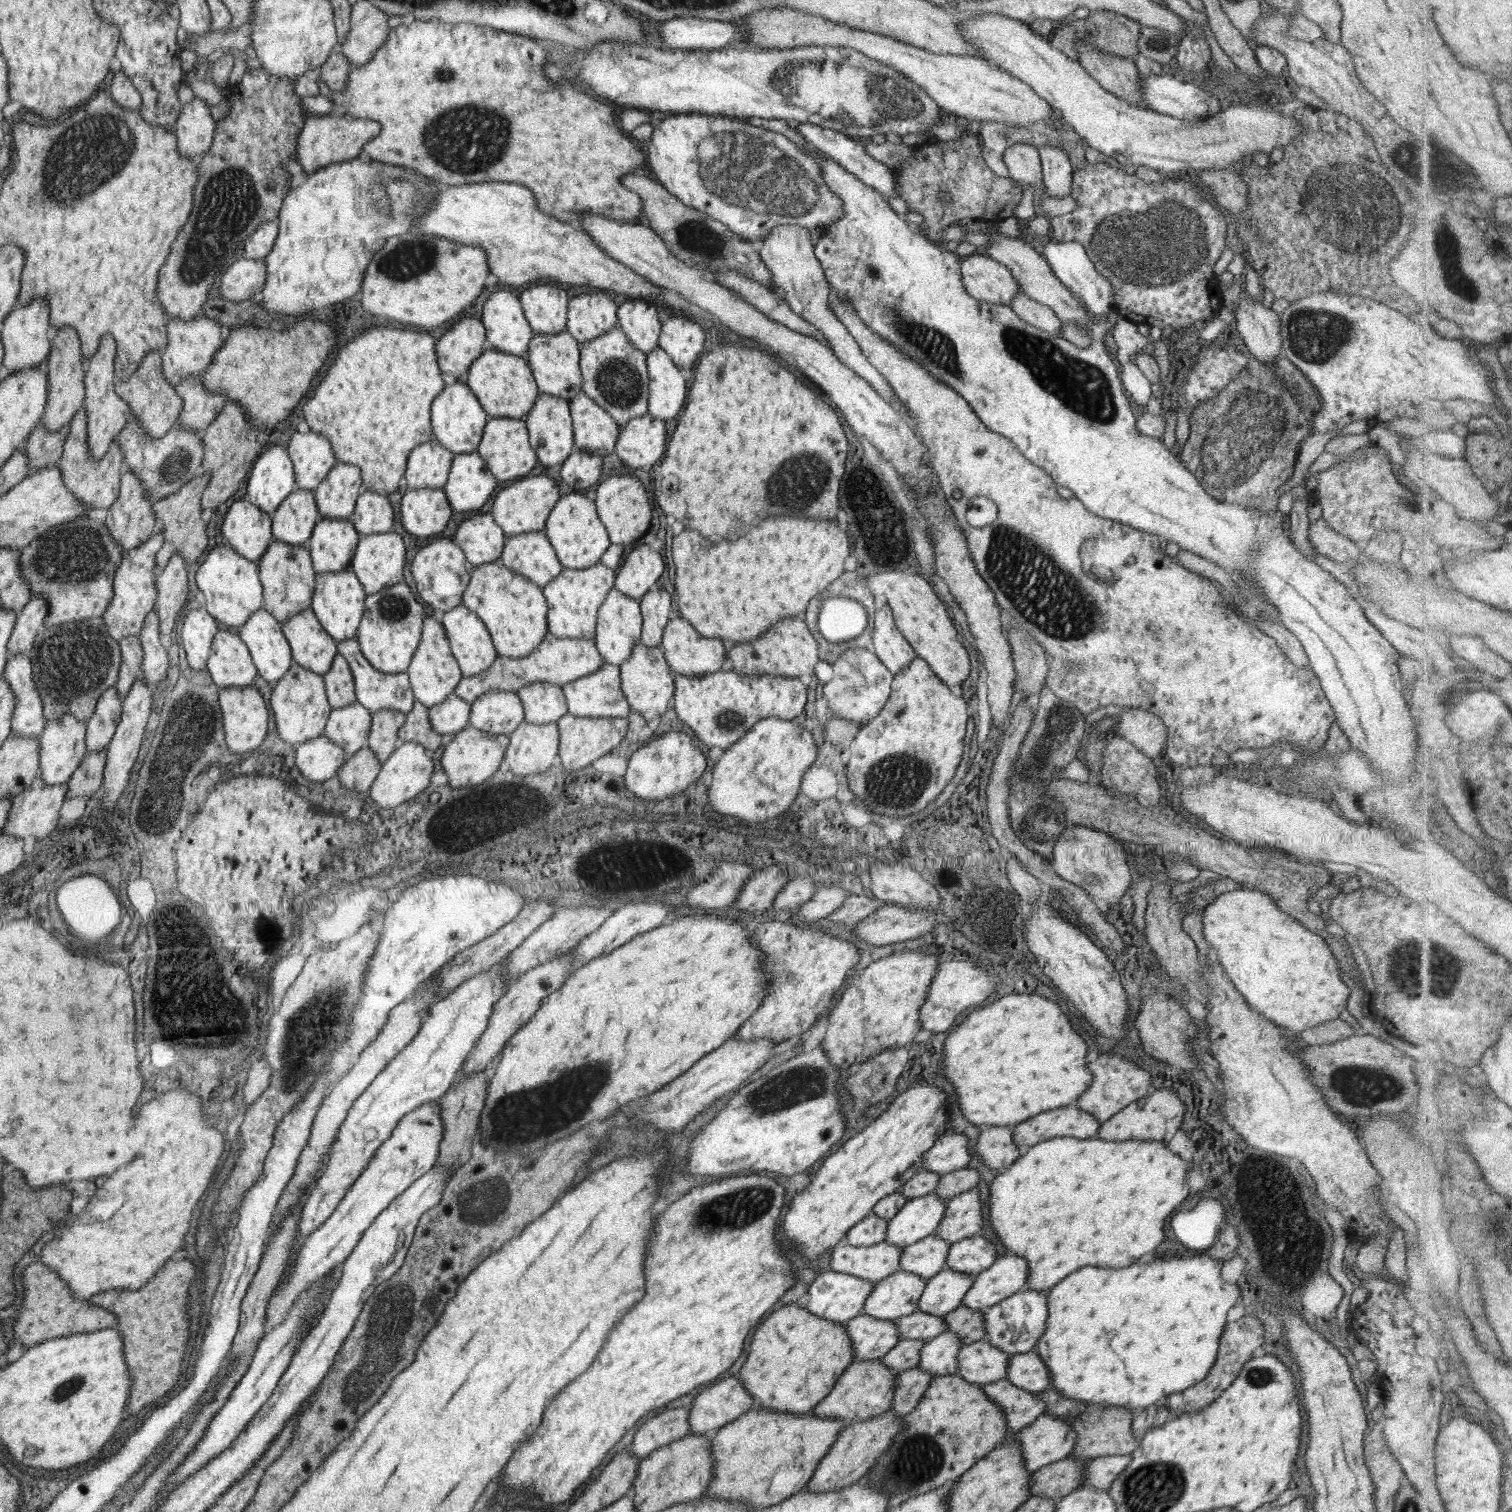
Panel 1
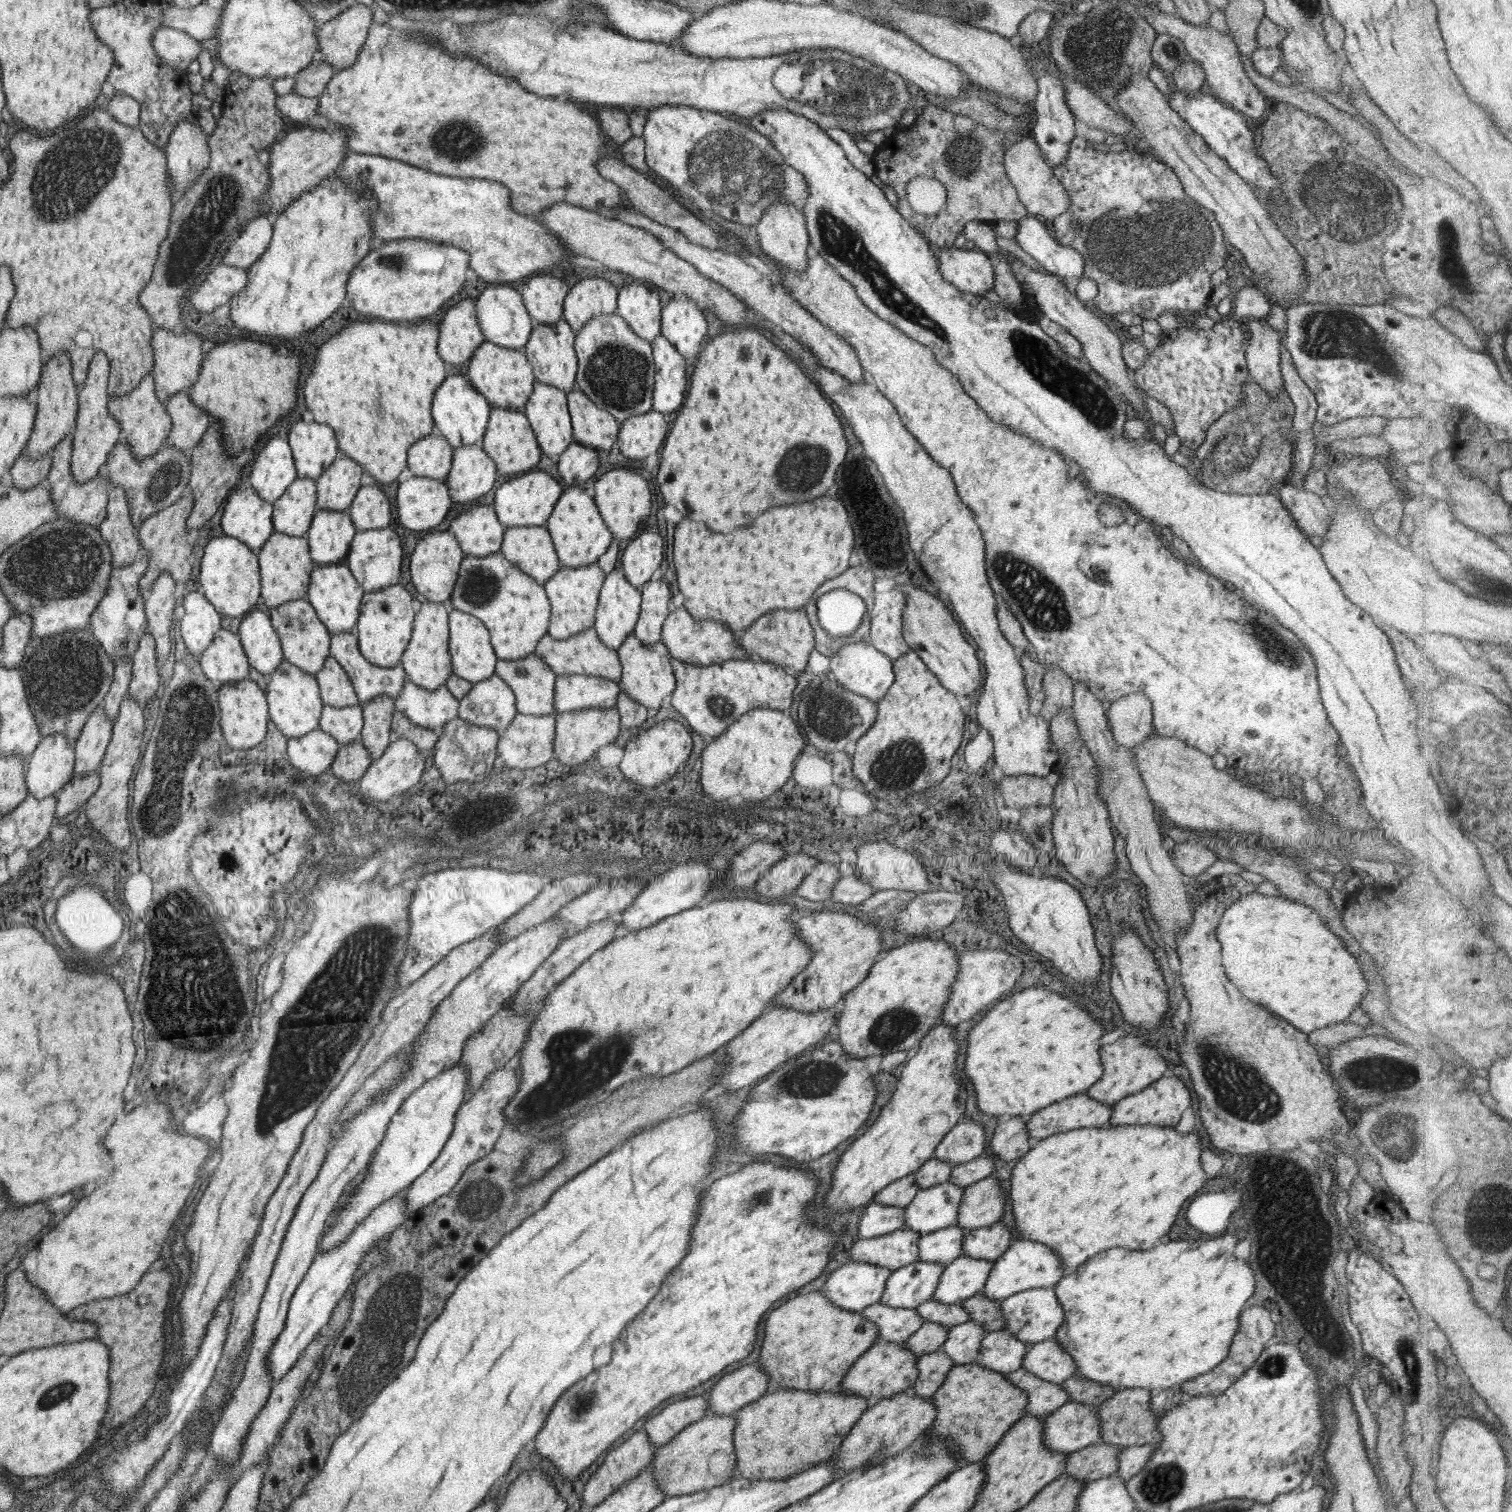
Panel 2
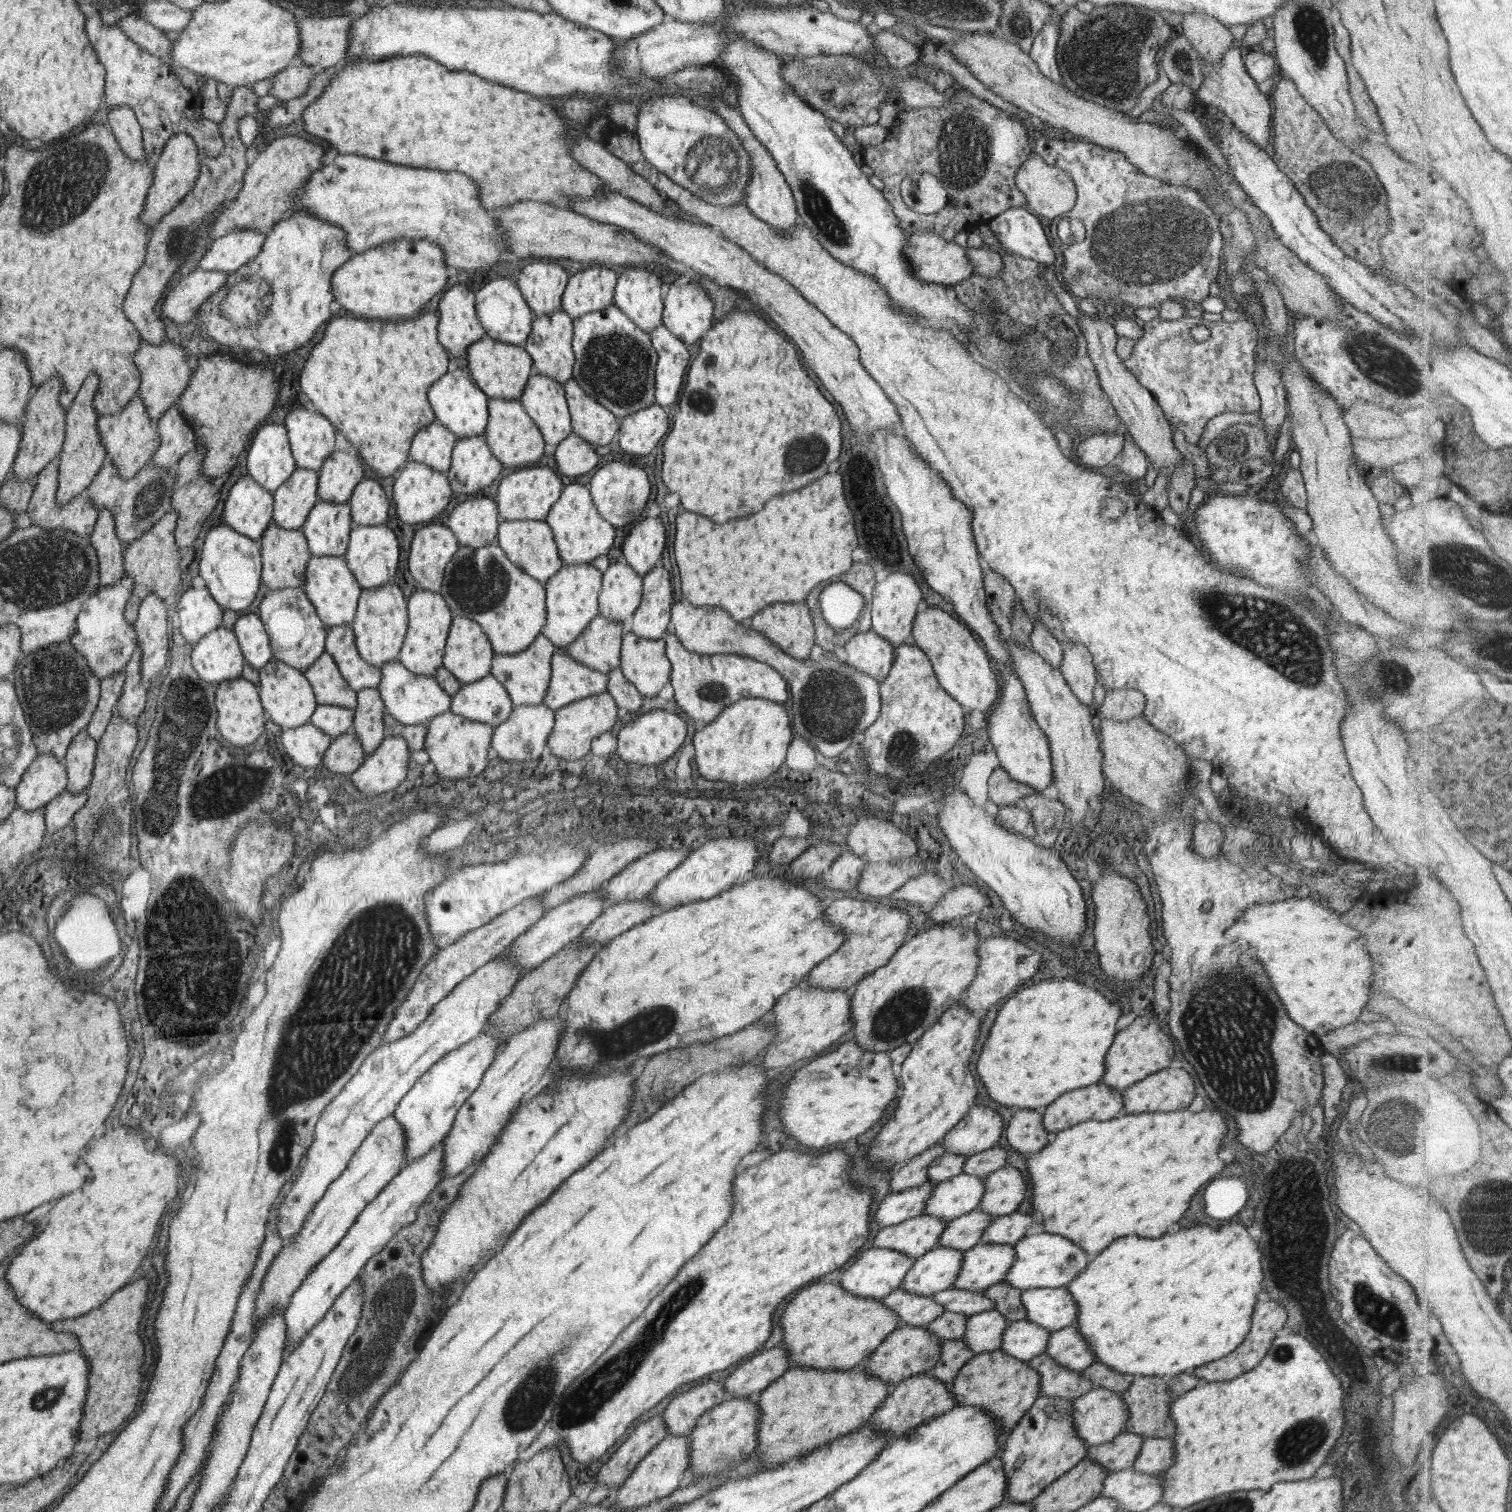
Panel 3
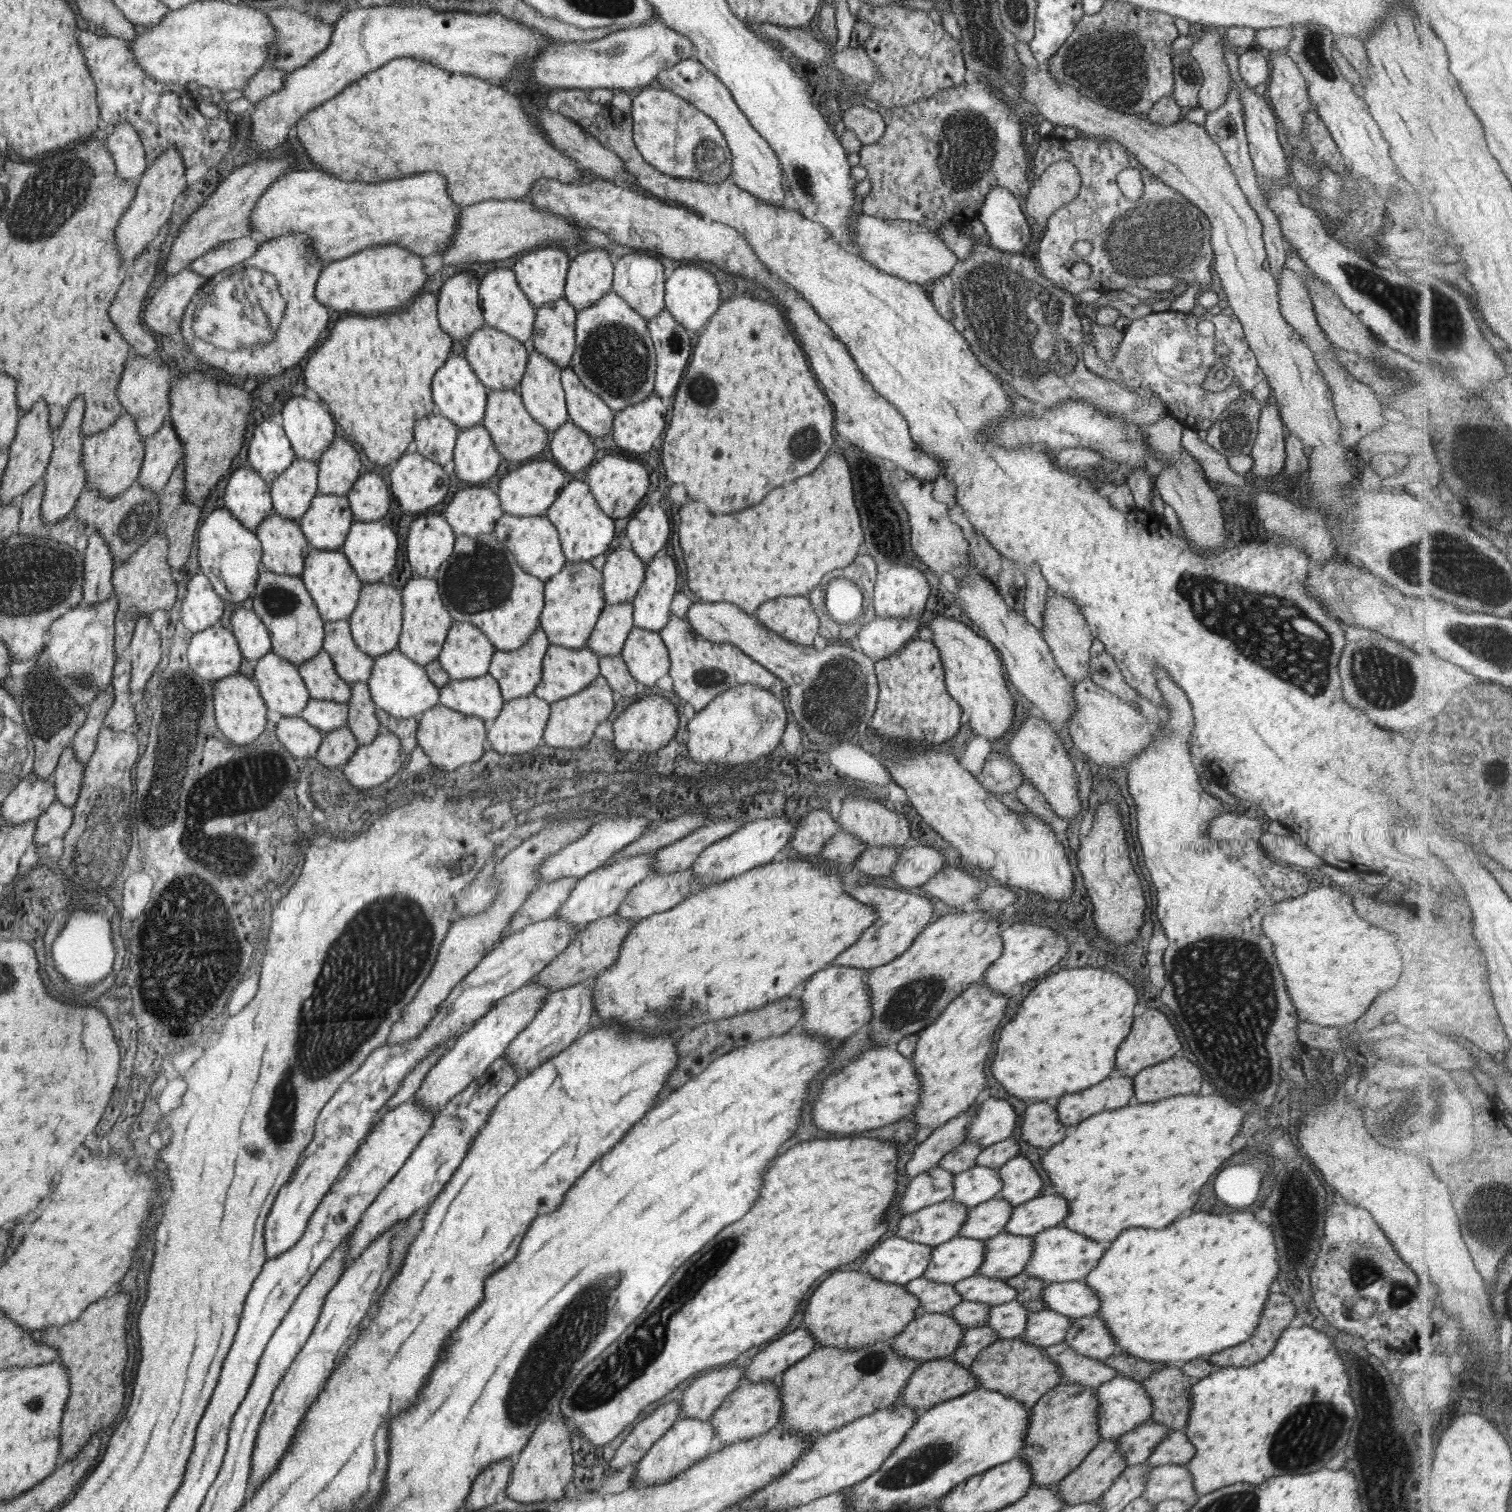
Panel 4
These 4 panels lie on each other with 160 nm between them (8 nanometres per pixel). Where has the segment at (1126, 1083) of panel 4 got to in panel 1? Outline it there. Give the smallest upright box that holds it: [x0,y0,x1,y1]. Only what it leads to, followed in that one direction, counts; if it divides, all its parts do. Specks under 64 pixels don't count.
[1011,1106,1100,1154]

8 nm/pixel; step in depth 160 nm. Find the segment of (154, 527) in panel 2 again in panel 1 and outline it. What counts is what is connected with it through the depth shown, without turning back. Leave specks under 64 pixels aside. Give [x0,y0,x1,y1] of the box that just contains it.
[152,474,210,571]

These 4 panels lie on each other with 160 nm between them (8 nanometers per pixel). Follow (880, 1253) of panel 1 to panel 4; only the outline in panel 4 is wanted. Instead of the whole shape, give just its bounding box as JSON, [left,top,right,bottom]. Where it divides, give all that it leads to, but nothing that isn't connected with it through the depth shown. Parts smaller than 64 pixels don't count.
[895,1199,968,1247]

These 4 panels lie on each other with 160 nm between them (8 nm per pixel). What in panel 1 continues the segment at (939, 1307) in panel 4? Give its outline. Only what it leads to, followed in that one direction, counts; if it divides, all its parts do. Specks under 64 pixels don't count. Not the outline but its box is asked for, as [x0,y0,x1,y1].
[843,1313,899,1361]

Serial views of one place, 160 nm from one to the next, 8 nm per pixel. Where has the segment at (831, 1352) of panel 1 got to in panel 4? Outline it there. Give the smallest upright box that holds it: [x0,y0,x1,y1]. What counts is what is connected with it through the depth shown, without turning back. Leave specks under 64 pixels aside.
[803,1271,919,1348]

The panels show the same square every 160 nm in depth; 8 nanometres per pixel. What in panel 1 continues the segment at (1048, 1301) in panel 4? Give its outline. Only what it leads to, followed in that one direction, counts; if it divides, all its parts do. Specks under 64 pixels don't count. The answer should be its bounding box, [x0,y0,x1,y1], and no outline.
[983,1288,1047,1354]

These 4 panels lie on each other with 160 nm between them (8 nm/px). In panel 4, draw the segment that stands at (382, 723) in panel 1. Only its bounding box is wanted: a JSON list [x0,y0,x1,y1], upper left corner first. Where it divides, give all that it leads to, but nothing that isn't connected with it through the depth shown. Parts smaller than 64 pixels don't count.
[346,682,379,746]

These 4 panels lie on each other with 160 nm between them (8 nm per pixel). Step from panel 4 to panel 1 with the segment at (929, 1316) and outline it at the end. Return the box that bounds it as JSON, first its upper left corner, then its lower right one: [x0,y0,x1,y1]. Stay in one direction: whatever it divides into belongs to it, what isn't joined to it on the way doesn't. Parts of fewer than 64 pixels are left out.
[810,1358,896,1428]

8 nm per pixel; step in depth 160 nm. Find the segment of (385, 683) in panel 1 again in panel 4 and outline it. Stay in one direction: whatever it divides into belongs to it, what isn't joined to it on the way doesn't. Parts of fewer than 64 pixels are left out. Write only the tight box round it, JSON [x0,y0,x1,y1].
[324,619,375,686]

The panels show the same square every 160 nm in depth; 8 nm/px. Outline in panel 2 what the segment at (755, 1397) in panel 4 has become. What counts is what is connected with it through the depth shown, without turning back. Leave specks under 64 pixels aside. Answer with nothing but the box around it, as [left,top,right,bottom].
[650,1414,735,1497]

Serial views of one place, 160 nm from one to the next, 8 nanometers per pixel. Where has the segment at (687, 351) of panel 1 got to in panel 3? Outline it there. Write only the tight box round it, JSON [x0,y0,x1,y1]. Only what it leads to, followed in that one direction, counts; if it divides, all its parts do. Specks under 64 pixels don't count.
[662,277,713,346]

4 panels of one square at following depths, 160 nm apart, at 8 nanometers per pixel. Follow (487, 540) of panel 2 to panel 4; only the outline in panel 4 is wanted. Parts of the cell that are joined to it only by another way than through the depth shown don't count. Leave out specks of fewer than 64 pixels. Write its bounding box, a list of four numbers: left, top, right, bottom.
[444,485,501,536]

